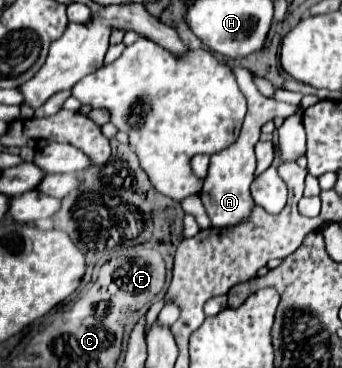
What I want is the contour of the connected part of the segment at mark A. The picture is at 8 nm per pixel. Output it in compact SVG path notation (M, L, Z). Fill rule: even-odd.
M237 66L237 68L231 68L235 78L237 78L237 84L241 88L241 92L245 94L247 98L247 104L249 104L249 110L247 110L247 116L245 116L245 122L243 122L243 128L241 128L241 134L239 138L227 148L227 150L221 150L217 154L211 156L211 164L209 164L209 172L207 172L207 178L203 180L203 188L201 188L201 202L205 206L205 212L211 220L211 224L215 228L225 228L225 226L237 226L237 224L243 224L245 220L249 220L251 212L253 212L253 198L251 198L251 182L255 180L255 154L253 154L253 146L255 142L259 140L259 134L261 134L261 126L277 116L281 118L287 118L291 114L295 114L301 106L291 106L291 104L283 104L283 102L277 102L277 100L271 100L271 98L265 98L253 84L251 80L251 72Z

